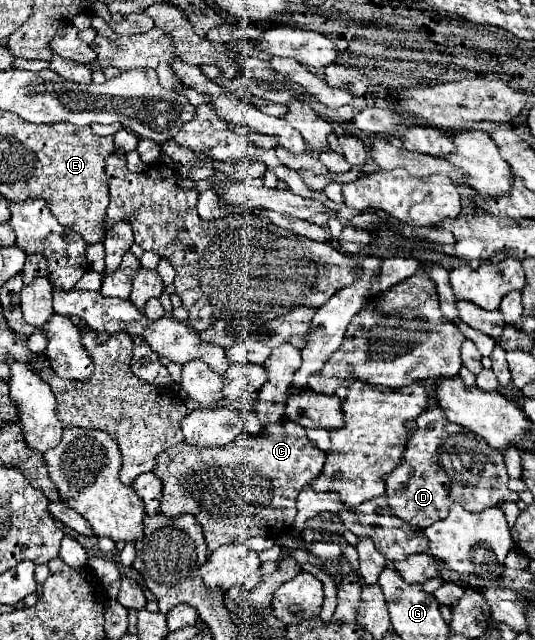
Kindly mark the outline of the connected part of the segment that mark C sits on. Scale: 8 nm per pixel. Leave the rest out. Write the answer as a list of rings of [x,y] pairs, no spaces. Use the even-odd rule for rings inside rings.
[[[268,375],[261,389],[263,387],[267,389],[267,395],[275,395],[285,401],[273,403],[277,405],[277,409],[283,407],[283,411],[277,413],[277,421],[273,419],[271,425],[263,425],[259,419],[260,424],[265,427],[261,435],[253,437],[241,433],[231,445],[209,449],[179,443],[173,449],[163,451],[157,457],[157,465],[153,469],[155,475],[163,481],[161,513],[169,517],[181,513],[195,515],[203,527],[209,551],[233,541],[243,543],[245,539],[253,537],[251,533],[253,527],[273,531],[293,527],[297,515],[295,509],[297,493],[307,483],[311,483],[325,465],[327,453],[309,441],[307,429],[301,427],[299,423],[283,419],[291,385],[289,389],[275,385],[273,381],[269,381]]]

